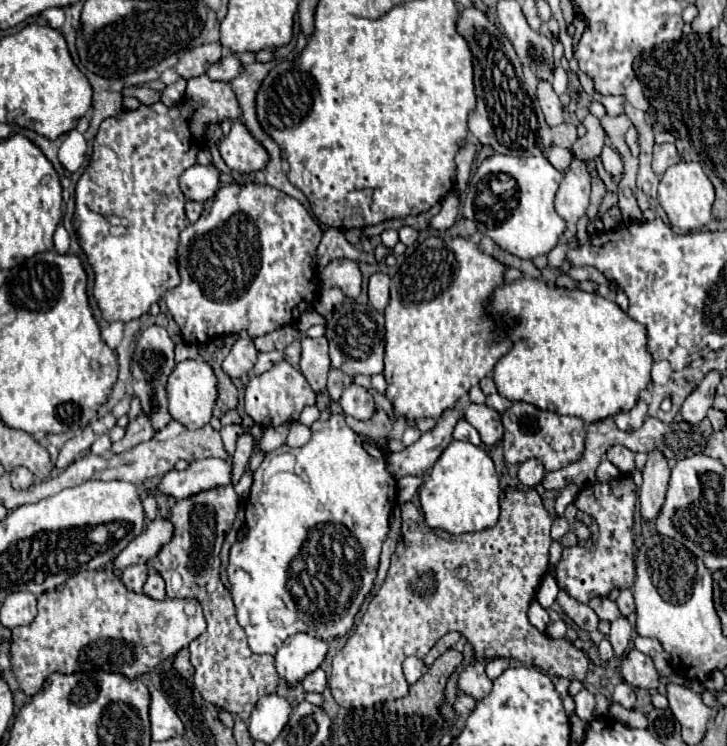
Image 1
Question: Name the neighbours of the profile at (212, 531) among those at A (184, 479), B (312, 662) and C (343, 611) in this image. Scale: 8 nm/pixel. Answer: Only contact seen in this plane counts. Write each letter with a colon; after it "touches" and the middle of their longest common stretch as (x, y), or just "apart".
A: touches (204, 490)
B: touches (276, 668)
C: touches (243, 629)

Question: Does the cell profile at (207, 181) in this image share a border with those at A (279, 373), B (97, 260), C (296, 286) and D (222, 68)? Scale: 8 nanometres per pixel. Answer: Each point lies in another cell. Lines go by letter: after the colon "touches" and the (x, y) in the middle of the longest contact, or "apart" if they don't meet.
A: apart
B: touches (179, 181)
C: touches (213, 195)
D: apart

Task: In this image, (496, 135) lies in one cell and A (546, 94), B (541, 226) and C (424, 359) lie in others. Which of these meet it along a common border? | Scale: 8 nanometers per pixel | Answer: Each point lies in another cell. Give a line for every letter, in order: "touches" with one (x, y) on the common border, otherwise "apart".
A: touches (543, 113)
B: touches (517, 155)
C: apart

